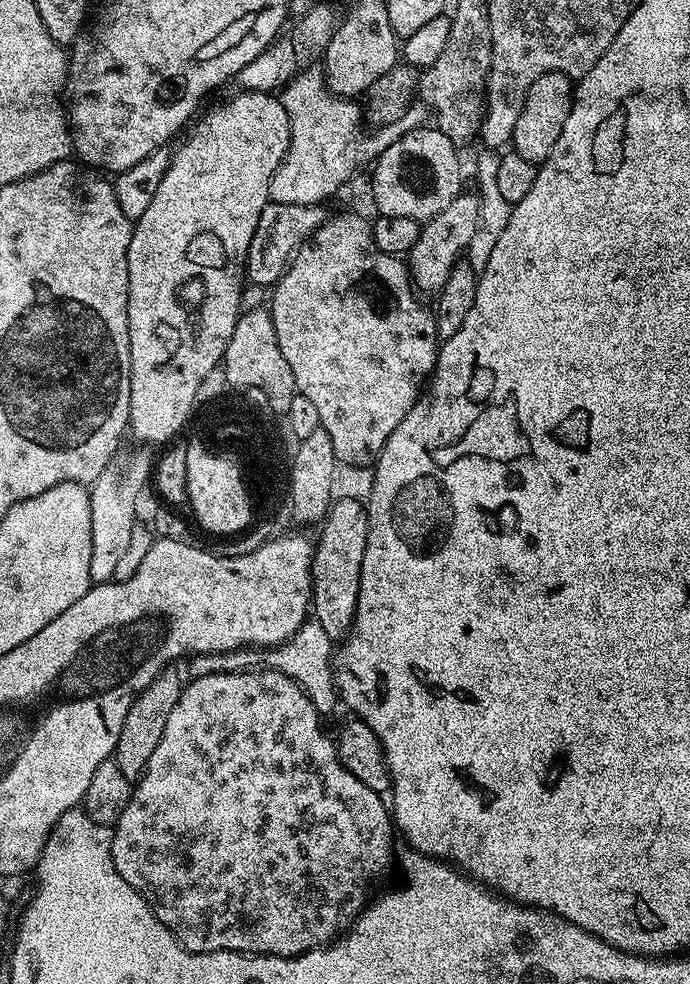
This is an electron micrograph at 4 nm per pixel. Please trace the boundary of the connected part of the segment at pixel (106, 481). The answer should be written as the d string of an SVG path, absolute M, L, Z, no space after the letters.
M140 448L132 456L115 456L106 469L98 474L89 487L91 498L91 560L90 574L93 583L109 583L114 569L125 554L130 535L136 525L136 504L142 489L149 485L154 458L149 449Z

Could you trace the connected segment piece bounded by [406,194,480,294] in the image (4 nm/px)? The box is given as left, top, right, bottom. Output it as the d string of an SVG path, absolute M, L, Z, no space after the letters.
M461 194L454 198L454 202L450 202L450 206L446 206L446 210L442 210L442 214L432 217L421 227L418 242L414 242L414 246L409 250L406 257L413 285L421 293L424 291L436 294L446 286L452 269L461 263L462 257L467 253L470 238L474 238L479 213L479 195Z

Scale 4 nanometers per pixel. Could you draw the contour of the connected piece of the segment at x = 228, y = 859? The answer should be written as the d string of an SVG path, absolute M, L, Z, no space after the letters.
M209 670L205 676L200 676L197 680L192 680L183 685L180 689L180 697L178 702L174 702L174 710L170 710L170 718L166 722L166 730L162 730L162 742L158 742L154 754L150 754L150 762L146 762L144 772L140 775L139 780L135 781L132 797L130 802L126 802L126 810L122 810L122 814L116 819L112 828L112 857L114 858L114 866L118 870L118 874L122 874L122 878L126 878L126 882L130 882L130 886L134 886L134 890L143 898L150 906L152 913L161 920L163 924L175 936L180 946L188 952L242 952L254 956L301 956L303 952L309 952L315 948L322 948L332 943L341 935L342 930L347 929L352 921L364 911L369 903L370 895L368 891L372 888L375 880L380 880L388 872L388 867L393 867L394 852L392 856L392 836L394 837L394 821L390 815L389 805L386 803L385 797L381 793L370 790L370 786L366 786L366 782L362 782L358 778L354 778L354 774L350 774L350 770L346 770L346 766L342 766L342 762L336 753L336 742L331 735L320 729L321 713L316 711L314 702L310 702L310 698L302 690L302 686L298 686L298 682L294 682L284 672L275 670L263 670L264 672L248 672L249 670L241 670L239 672L218 672Z

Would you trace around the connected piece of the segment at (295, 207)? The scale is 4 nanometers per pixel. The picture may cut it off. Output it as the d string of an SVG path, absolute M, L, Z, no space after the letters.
M268 203L262 210L258 222L254 224L254 238L250 238L250 250L246 261L247 279L256 286L275 286L300 245L307 242L324 225L324 210L318 204Z

